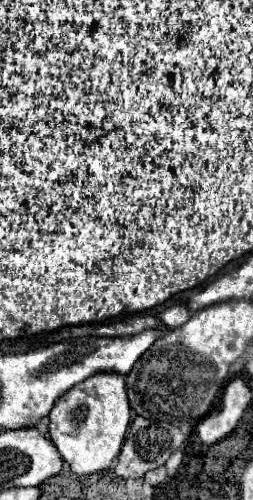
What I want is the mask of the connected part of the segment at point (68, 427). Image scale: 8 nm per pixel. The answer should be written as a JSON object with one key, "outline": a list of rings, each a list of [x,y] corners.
{"outline":[[[98,373],[72,387],[60,401],[54,403],[50,415],[50,437],[64,461],[76,475],[102,473],[110,469],[130,425],[130,403],[124,387],[124,377],[116,373]]]}

